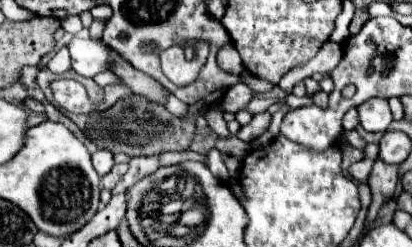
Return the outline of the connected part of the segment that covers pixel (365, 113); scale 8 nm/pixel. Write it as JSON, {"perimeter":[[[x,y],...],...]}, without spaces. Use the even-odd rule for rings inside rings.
{"perimeter":[[[372,99],[364,105],[360,105],[358,113],[360,113],[360,125],[372,133],[376,133],[376,131],[384,133],[388,129],[388,125],[394,121],[386,99]]]}

